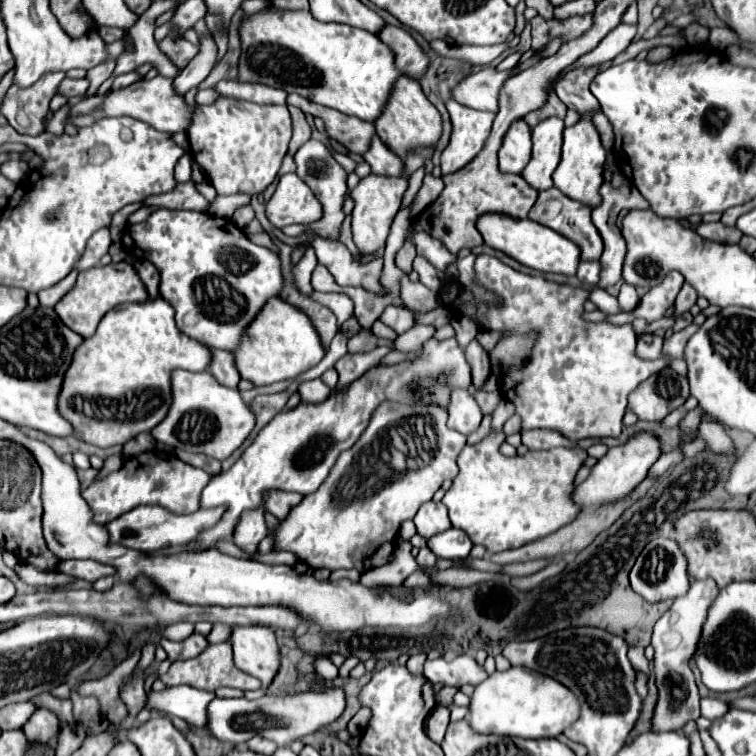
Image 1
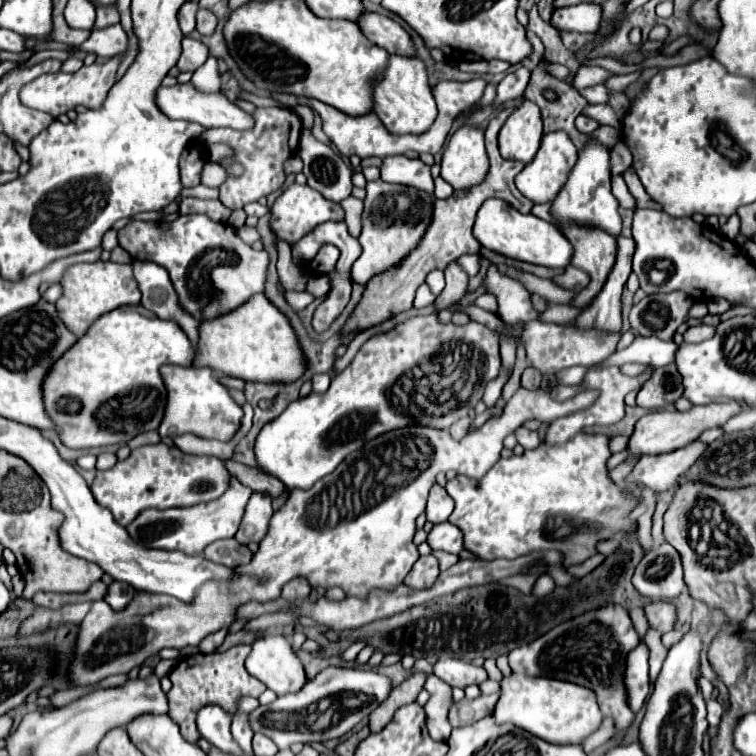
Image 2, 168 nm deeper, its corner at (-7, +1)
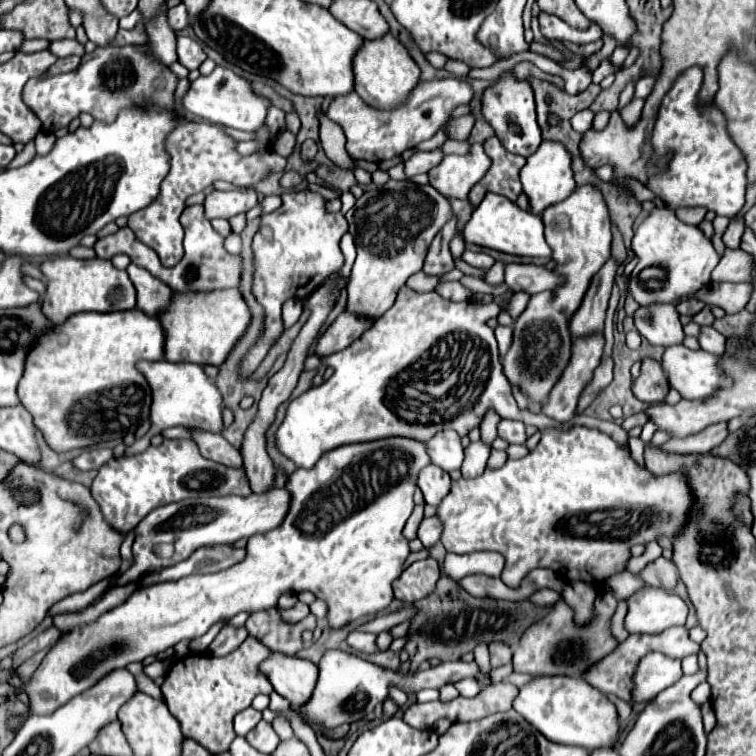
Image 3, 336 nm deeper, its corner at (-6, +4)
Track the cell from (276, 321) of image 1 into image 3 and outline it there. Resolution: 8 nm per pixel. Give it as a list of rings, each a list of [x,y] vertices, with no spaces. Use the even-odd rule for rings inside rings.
[[[237,288],[209,292],[173,292],[171,302],[157,314],[165,334],[165,360],[219,366],[249,324],[249,310]]]

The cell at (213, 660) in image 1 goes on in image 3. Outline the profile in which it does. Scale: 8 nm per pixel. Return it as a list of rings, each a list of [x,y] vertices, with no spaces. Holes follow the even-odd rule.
[[[247,636],[247,640],[227,656],[217,658],[213,654],[197,654],[175,662],[161,690],[169,711],[177,720],[178,708],[181,708],[181,714],[186,713],[188,719],[180,721],[184,737],[199,742],[211,754],[229,750],[229,744],[237,736],[233,728],[235,714],[251,706],[257,694],[271,694],[273,690],[265,672],[259,670],[261,662],[269,656],[271,650],[265,644]]]

